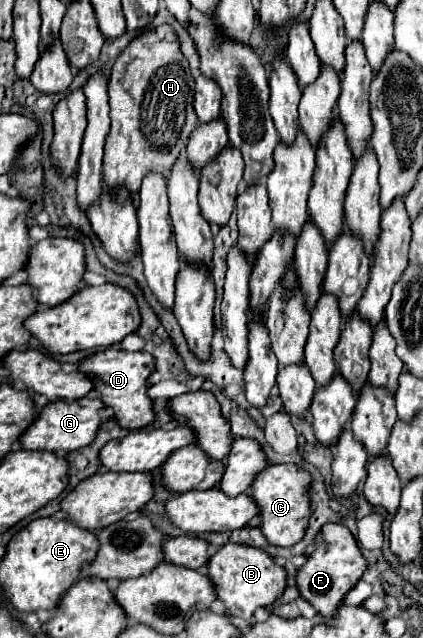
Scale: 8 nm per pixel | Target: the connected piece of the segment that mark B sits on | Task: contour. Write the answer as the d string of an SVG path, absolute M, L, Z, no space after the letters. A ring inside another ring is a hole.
M225 544L207 562L207 576L215 586L217 598L225 604L227 614L249 620L259 606L271 606L285 590L285 570L275 566L271 556L259 548L243 544Z

